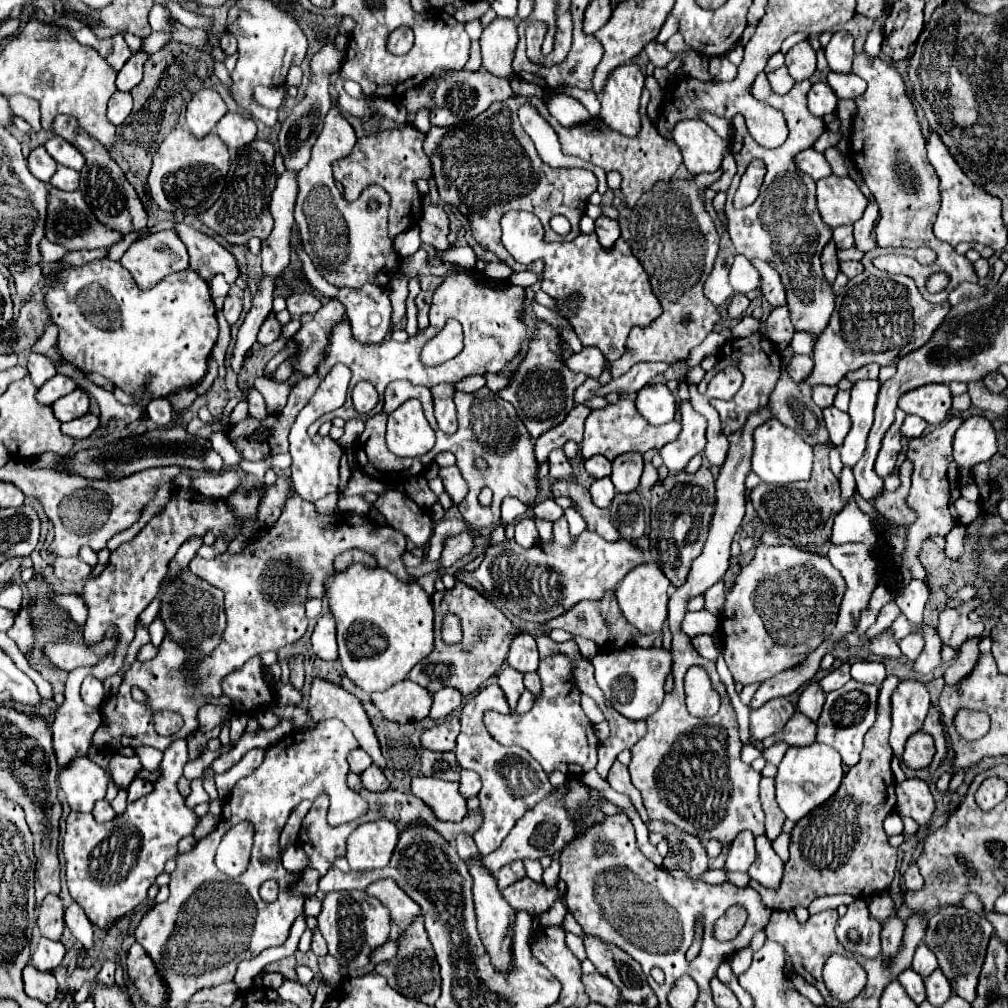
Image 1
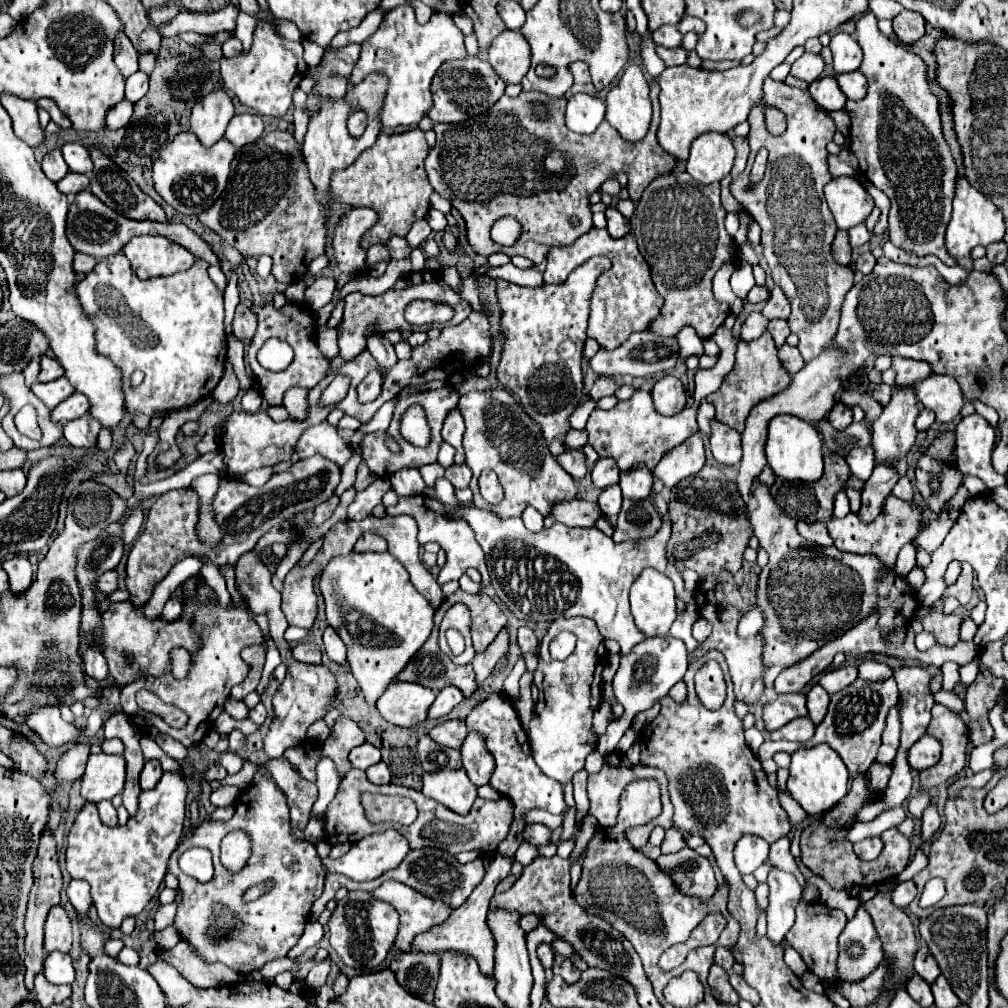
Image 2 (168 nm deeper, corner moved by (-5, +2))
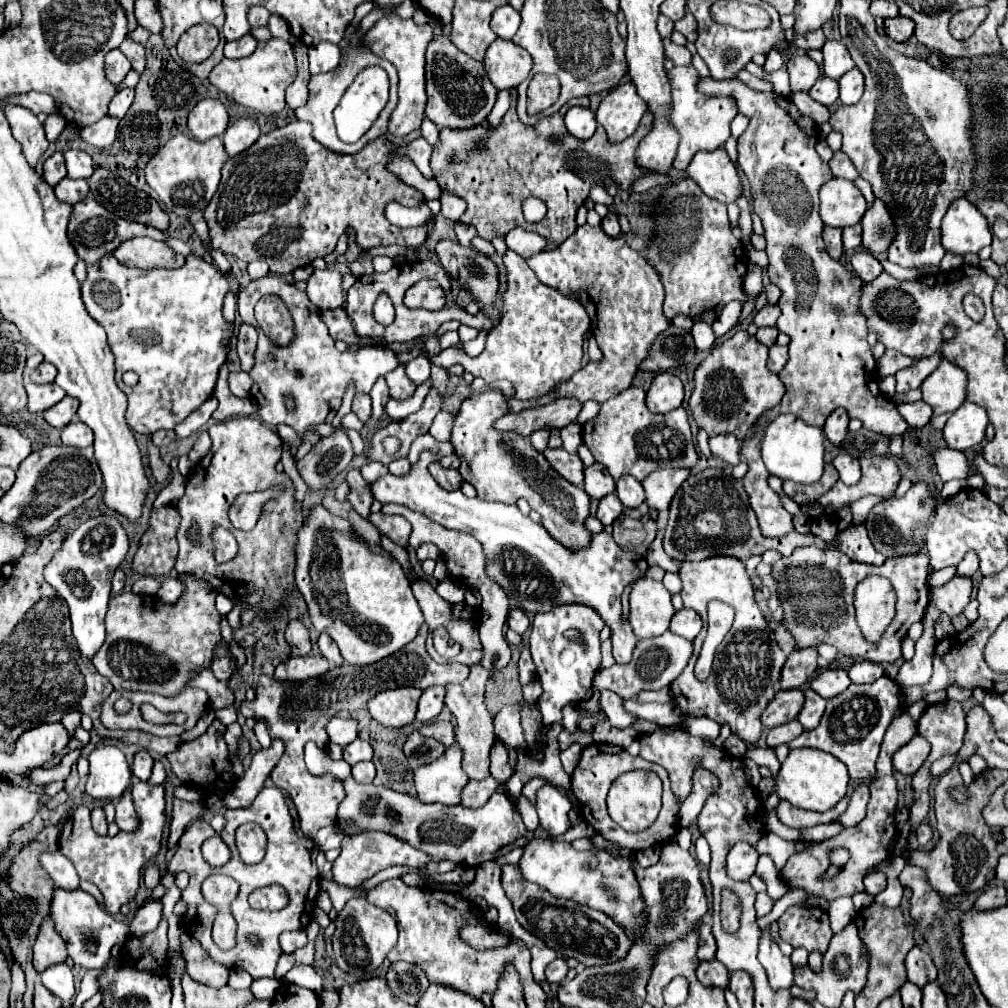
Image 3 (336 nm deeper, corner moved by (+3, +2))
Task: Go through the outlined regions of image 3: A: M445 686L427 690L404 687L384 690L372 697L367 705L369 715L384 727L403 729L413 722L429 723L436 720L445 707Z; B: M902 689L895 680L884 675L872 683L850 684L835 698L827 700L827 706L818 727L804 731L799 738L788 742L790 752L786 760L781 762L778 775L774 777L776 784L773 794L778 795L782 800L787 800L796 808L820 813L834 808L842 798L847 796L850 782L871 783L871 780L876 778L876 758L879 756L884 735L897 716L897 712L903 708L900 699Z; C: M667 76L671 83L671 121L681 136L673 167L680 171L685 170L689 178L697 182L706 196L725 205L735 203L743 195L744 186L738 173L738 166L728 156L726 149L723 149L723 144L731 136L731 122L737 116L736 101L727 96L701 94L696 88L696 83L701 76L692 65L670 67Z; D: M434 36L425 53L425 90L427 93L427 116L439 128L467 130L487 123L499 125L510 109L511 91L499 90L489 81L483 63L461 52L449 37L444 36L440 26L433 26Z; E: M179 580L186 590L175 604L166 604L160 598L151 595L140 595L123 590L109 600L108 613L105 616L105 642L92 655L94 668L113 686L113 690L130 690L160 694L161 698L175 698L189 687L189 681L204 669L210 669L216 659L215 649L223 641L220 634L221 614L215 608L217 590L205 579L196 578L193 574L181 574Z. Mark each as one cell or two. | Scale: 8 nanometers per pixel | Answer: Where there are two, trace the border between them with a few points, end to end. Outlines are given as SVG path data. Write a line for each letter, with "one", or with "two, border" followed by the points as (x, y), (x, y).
A: two, border (423, 690), (417, 700), (414, 714), (415, 721)
B: two, border (790, 750), (795, 747), (816, 747), (827, 751), (846, 767), (851, 781)
C: two, border (722, 147), (698, 151), (691, 158), (685, 170)
D: two, border (497, 91), (495, 102), (486, 117), (487, 122)
E: one

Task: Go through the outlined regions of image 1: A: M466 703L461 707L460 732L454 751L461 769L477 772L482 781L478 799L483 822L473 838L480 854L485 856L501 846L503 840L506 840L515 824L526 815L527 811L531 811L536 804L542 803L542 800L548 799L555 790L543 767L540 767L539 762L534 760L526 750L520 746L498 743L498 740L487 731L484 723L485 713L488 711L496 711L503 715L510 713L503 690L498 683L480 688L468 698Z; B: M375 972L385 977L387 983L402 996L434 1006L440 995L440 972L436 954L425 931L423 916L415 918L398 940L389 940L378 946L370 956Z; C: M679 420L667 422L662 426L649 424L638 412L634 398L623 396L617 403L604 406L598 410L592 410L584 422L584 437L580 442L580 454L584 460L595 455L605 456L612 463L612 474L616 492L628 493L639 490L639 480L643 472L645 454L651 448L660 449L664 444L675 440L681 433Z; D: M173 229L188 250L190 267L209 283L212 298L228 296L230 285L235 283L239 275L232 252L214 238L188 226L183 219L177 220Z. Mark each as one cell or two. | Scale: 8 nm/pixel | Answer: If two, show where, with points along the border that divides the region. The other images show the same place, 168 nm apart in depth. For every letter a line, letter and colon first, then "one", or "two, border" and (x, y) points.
A: one
B: two, border (399, 938), (400, 946), (396, 953), (389, 959), (375, 965)
C: two, border (641, 455), (637, 451), (630, 451), (619, 455), (612, 463)
D: two, border (208, 282), (216, 274), (220, 274), (230, 284)

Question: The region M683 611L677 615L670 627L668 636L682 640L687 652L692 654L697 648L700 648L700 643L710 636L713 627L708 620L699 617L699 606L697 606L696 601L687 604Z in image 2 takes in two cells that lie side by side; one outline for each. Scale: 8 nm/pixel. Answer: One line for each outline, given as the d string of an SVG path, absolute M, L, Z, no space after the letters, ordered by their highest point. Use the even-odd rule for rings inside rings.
M694 601L687 604L686 609L683 611L684 612L681 612L680 615L677 615L676 620L674 620L670 627L668 636L682 640L687 648L687 652L692 654L697 648L700 648L700 642L694 638L691 631L694 622L696 622L699 617L699 606L697 606L697 602Z
M698 617L698 620L694 622L692 627L692 634L694 635L694 638L698 642L704 642L708 636L710 636L710 633L712 633L712 624L708 622L708 620L705 620L703 617Z

